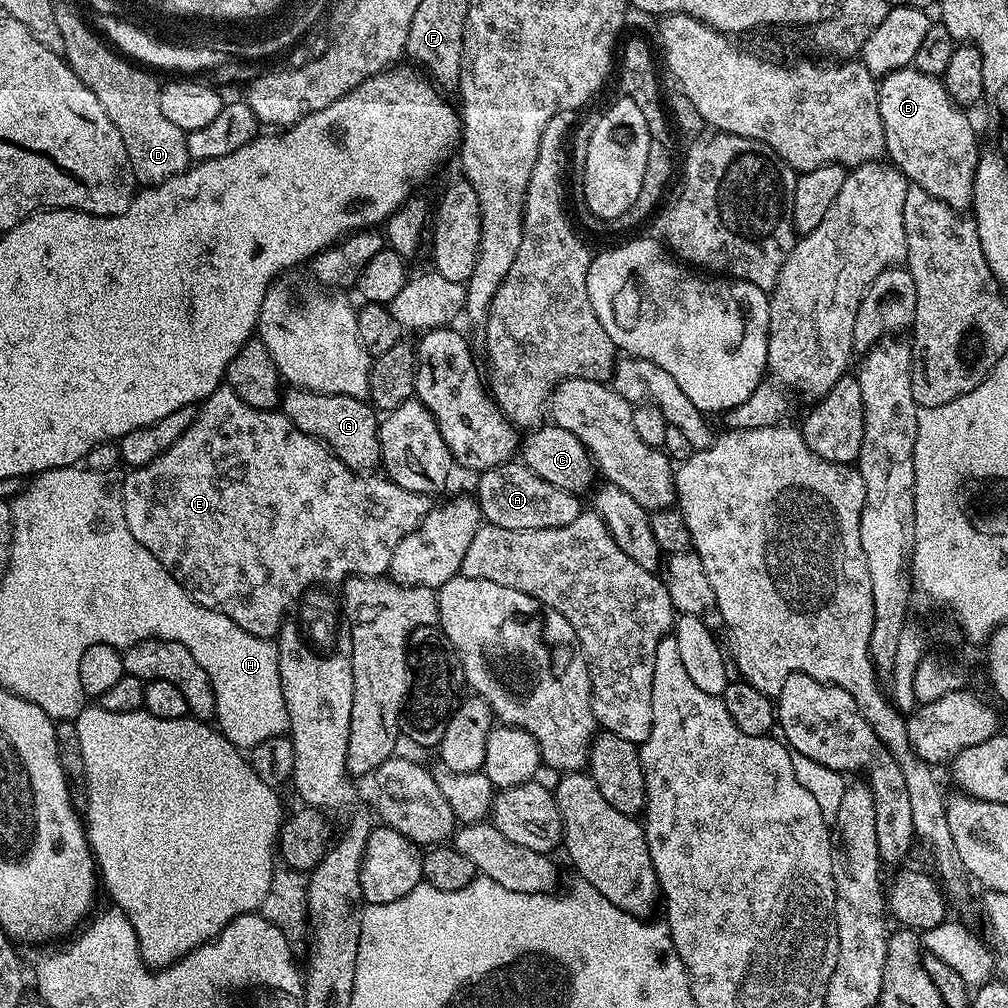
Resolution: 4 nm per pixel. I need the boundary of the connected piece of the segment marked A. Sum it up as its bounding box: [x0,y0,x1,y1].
[474,462,582,530]

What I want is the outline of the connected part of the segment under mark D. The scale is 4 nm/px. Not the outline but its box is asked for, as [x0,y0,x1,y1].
[56,6,190,186]

